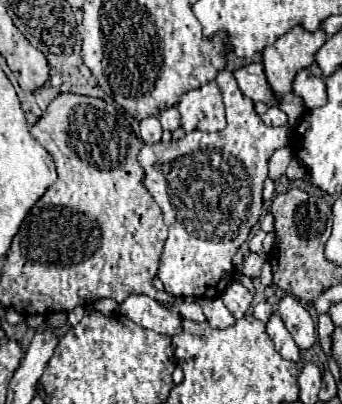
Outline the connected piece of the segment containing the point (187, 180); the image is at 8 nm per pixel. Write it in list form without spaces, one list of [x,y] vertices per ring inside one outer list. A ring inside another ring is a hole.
[[[220,70],[216,84],[222,92],[226,106],[226,128],[220,132],[190,132],[182,140],[168,144],[144,144],[138,162],[144,168],[144,186],[162,208],[164,222],[168,224],[168,240],[160,258],[158,278],[164,290],[184,298],[218,298],[226,286],[234,280],[232,256],[246,242],[252,226],[258,222],[262,212],[262,184],[268,176],[268,160],[278,150],[290,144],[290,128],[266,126],[254,110],[254,102],[242,94],[236,78],[228,70]]]

